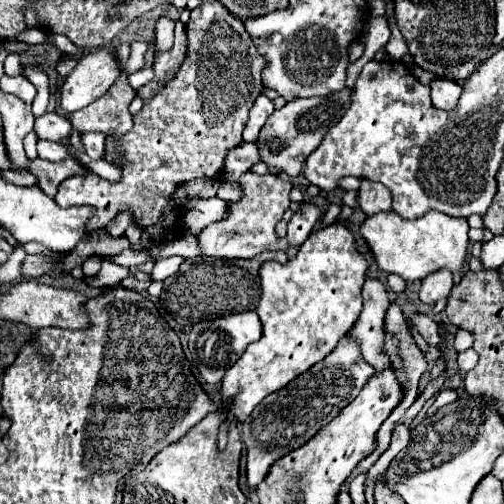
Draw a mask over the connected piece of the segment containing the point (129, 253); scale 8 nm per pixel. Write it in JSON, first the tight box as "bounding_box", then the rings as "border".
{"bounding_box":[110,249,153,267],"border":[[[125,249],[119,254],[110,257],[110,261],[121,266],[131,267],[143,264],[147,261],[153,261],[153,251],[134,252],[130,249]]]}

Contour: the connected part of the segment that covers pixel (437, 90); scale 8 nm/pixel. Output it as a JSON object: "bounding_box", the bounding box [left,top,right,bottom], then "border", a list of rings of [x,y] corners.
{"bounding_box":[429,79,461,111],"border":[[[433,79],[429,87],[431,87],[433,105],[437,109],[445,109],[445,111],[455,109],[457,99],[461,95],[461,85],[457,81],[451,81],[451,79]]]}

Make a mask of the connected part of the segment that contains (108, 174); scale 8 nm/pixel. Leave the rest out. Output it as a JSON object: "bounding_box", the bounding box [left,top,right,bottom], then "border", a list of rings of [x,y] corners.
{"bounding_box":[91,159,123,183],"border":[[[105,159],[93,161],[93,165],[91,165],[91,171],[93,171],[95,175],[99,175],[99,177],[103,177],[103,179],[111,181],[111,183],[117,183],[117,181],[121,181],[121,177],[123,177],[123,171],[121,171],[119,167],[111,165],[111,163],[109,163],[109,161],[105,161]]]}

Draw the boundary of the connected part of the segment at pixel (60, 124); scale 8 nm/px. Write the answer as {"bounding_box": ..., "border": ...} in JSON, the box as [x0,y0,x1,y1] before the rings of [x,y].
{"bounding_box":[35,113,73,141],"border":[[[45,113],[43,117],[35,119],[35,133],[39,139],[49,139],[49,141],[61,141],[69,139],[73,131],[73,125],[67,117],[53,113]]]}

